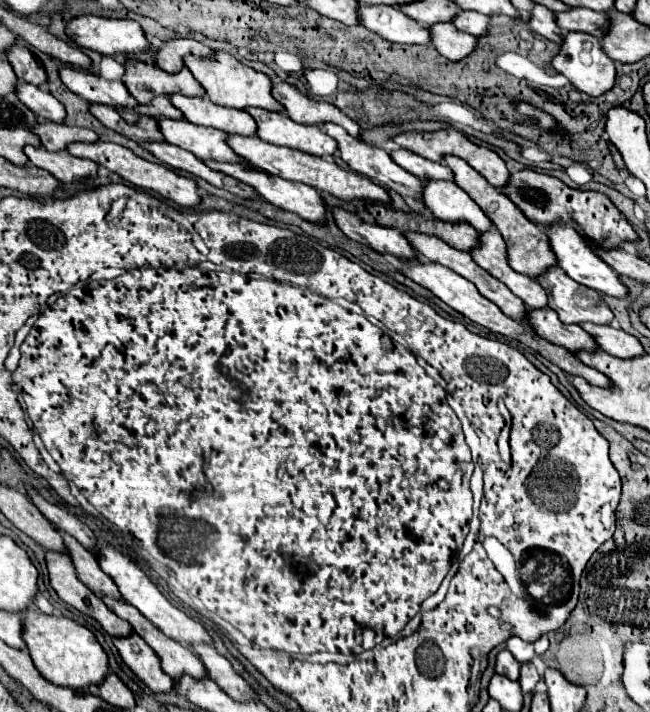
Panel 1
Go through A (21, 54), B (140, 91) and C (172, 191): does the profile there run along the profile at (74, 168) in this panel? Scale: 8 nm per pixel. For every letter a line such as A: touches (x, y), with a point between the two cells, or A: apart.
A: apart
B: apart
C: touches (82, 157)

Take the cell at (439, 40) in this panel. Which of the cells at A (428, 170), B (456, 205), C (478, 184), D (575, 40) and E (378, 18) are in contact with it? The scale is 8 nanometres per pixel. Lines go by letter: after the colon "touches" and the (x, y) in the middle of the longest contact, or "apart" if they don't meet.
A: apart
B: apart
C: apart
D: apart
E: touches (431, 35)

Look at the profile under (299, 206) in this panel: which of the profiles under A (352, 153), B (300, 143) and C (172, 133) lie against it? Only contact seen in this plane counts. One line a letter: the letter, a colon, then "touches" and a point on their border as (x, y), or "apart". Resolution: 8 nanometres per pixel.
A: apart
B: apart
C: touches (223, 161)

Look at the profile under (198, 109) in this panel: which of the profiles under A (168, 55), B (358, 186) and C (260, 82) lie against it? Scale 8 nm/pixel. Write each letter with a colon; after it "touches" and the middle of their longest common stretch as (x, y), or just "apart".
A: apart
B: touches (240, 134)
C: touches (223, 105)

